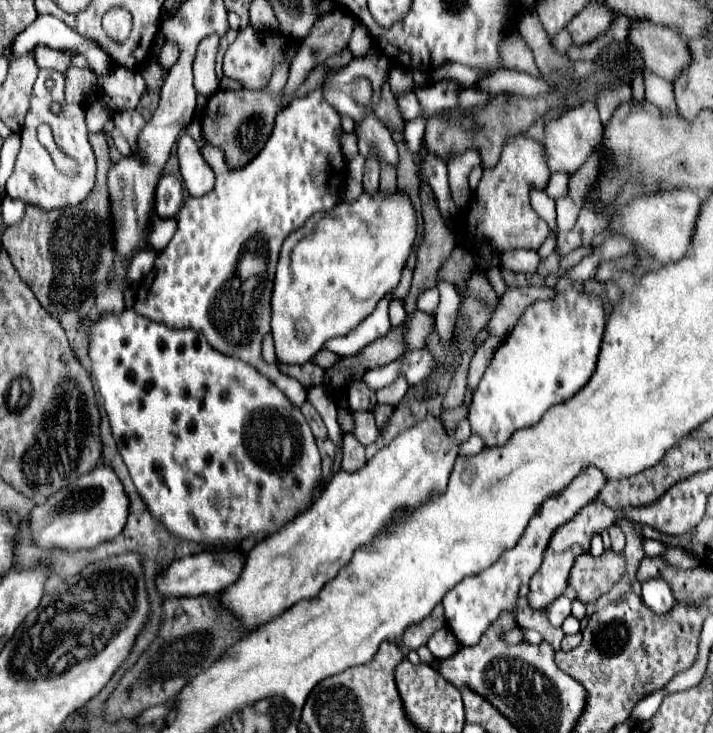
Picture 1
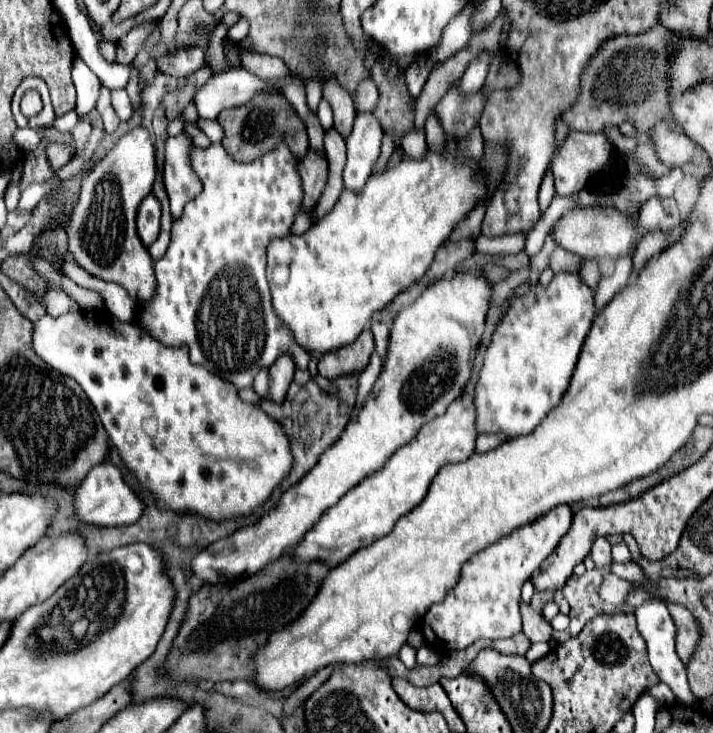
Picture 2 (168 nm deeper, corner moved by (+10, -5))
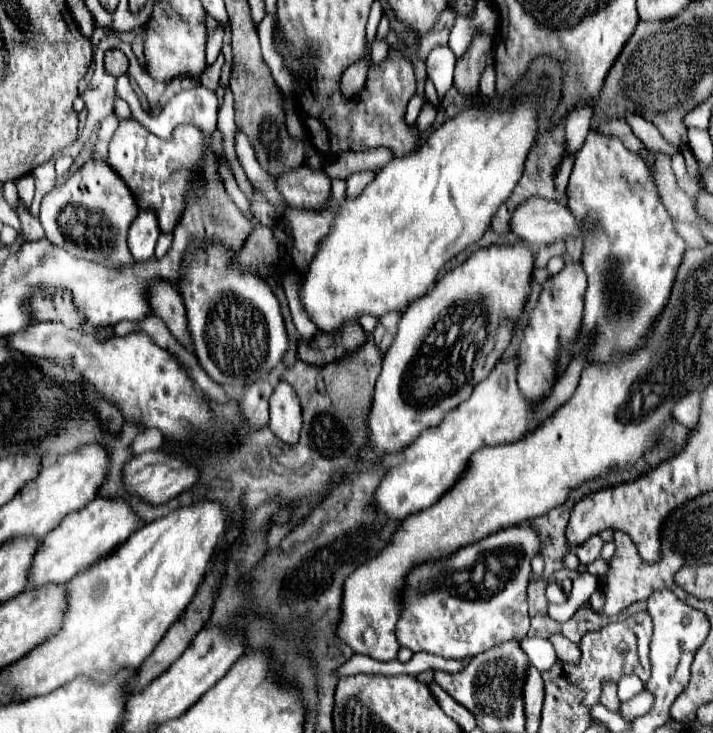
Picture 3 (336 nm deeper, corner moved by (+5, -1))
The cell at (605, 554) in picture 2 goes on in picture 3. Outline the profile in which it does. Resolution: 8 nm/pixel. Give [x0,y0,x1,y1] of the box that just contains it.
[572,535,602,565]

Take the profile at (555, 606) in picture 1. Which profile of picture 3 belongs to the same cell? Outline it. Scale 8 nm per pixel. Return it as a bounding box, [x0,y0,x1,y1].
[546,583,568,603]

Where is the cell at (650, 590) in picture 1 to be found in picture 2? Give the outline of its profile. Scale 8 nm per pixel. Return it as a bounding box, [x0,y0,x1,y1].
[635,599,697,707]

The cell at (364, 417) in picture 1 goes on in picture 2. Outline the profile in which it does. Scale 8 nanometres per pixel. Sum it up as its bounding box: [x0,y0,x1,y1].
[355,352,382,413]

